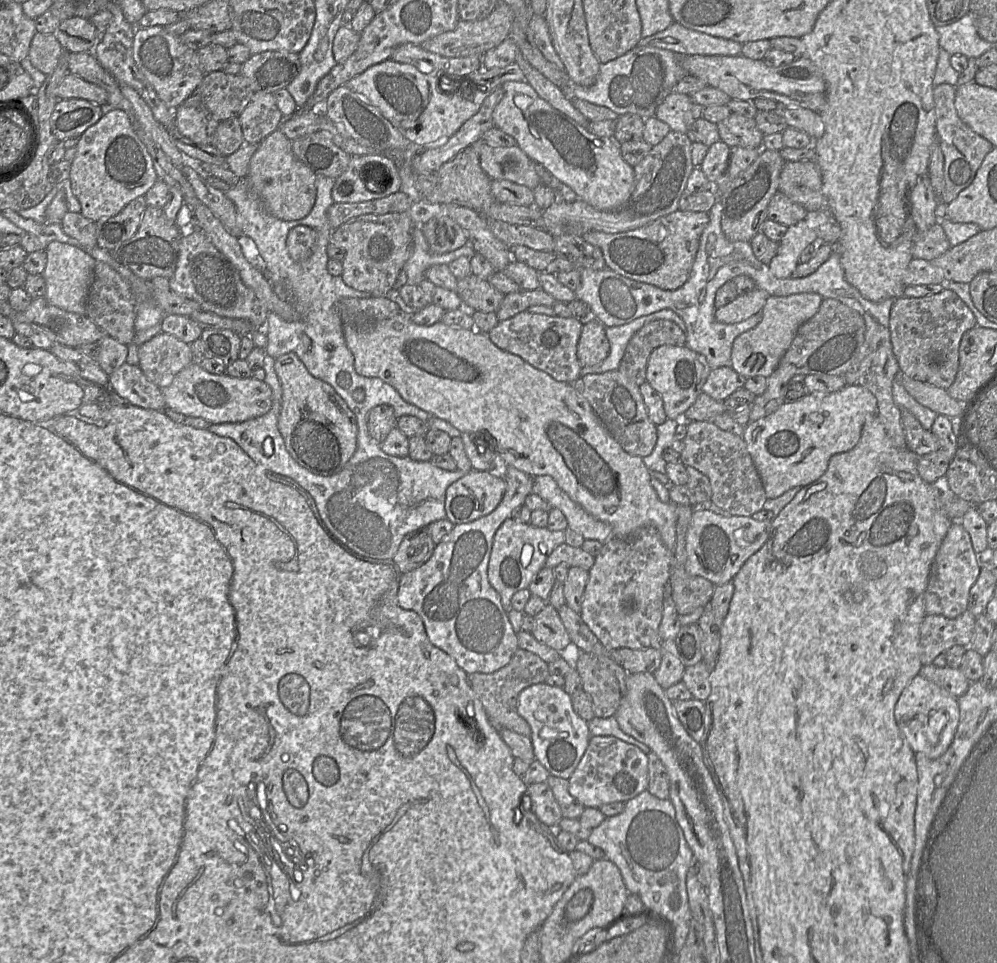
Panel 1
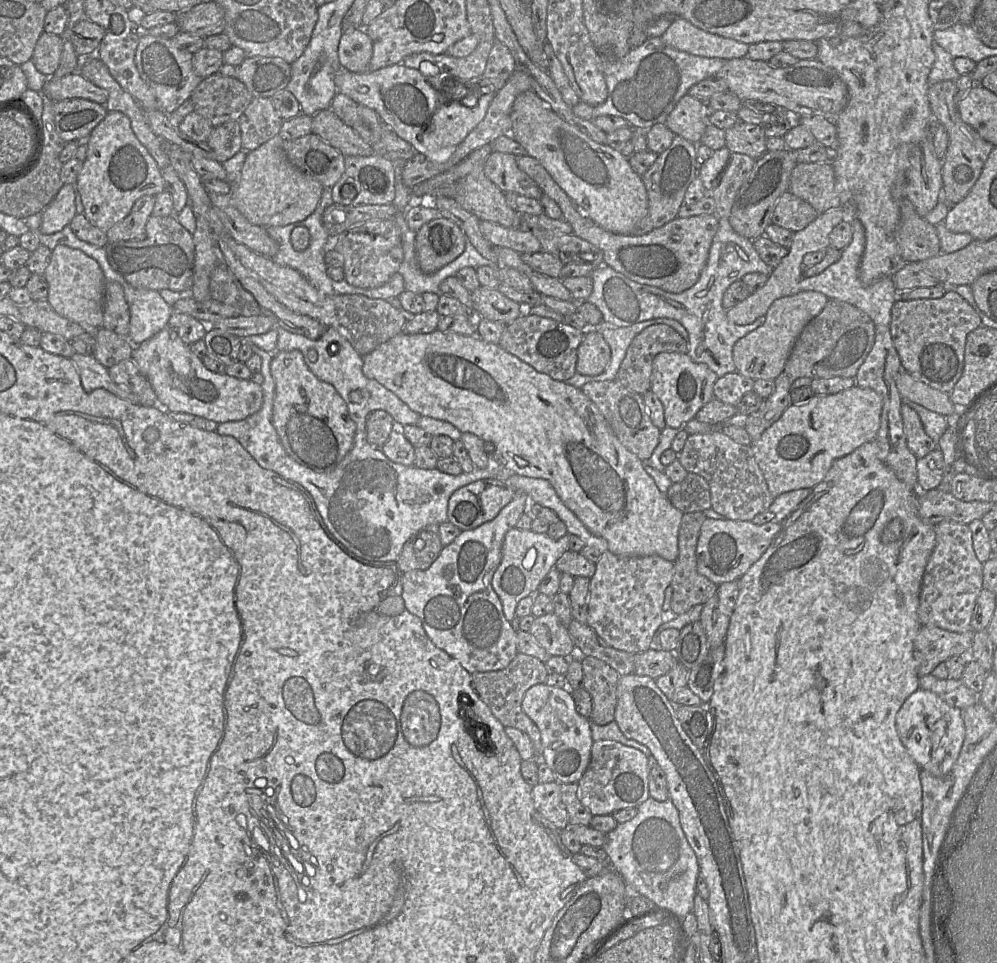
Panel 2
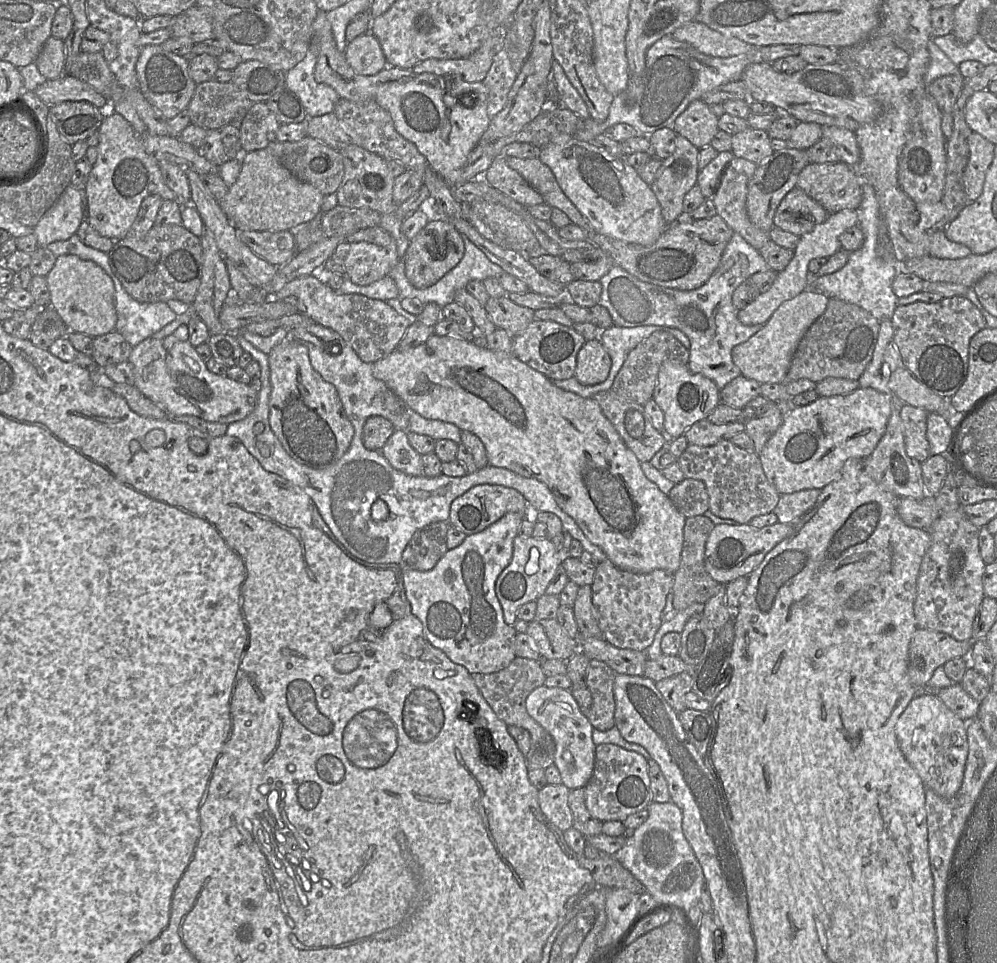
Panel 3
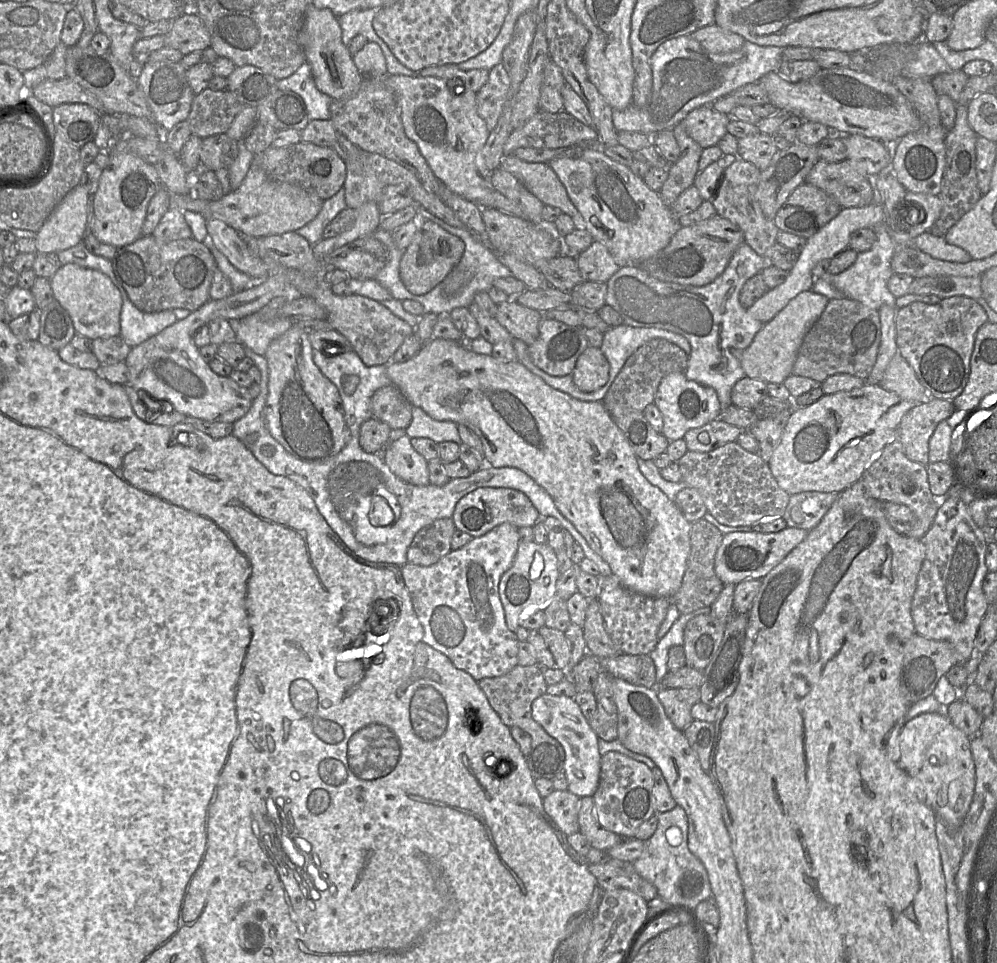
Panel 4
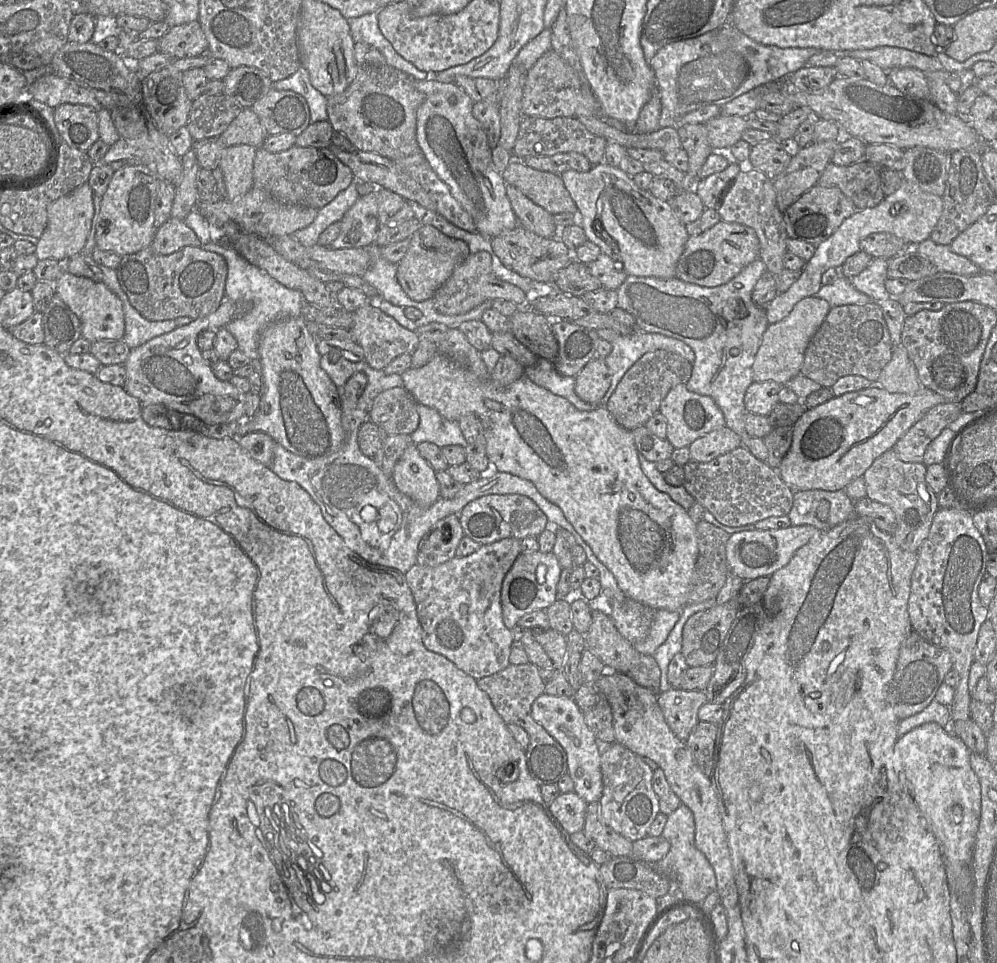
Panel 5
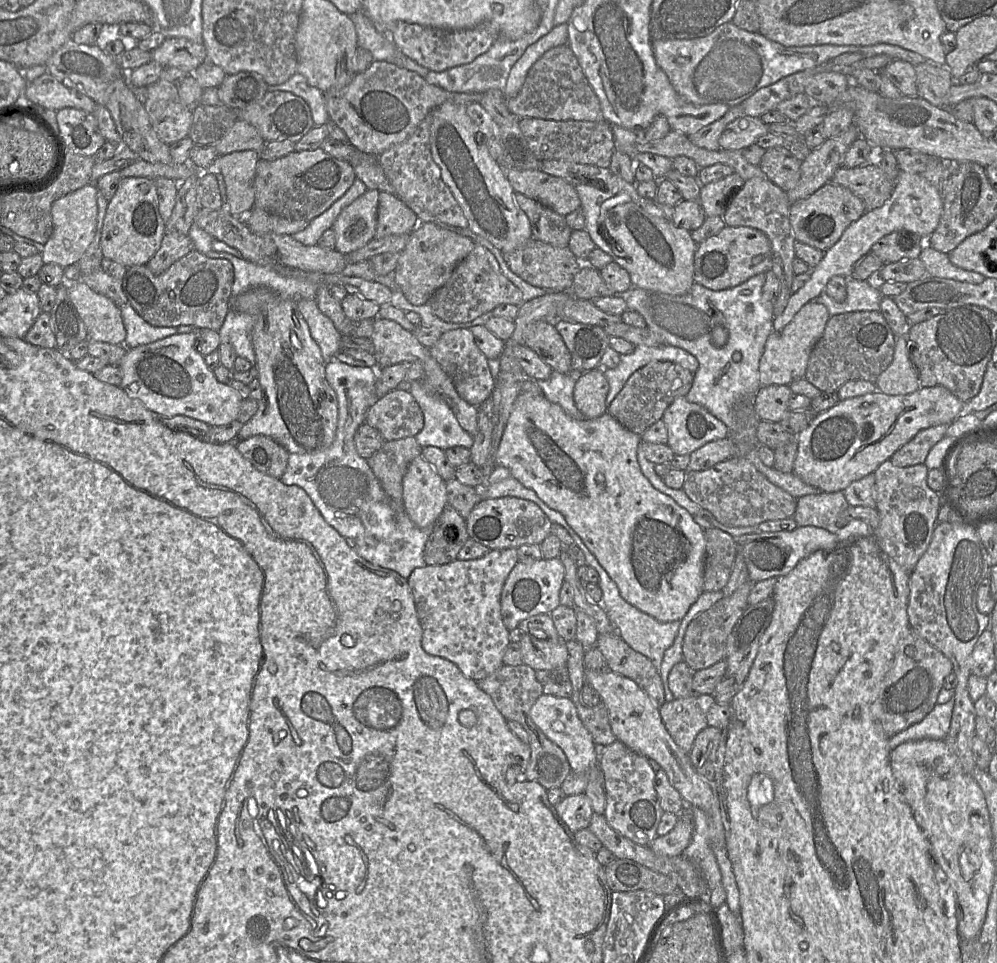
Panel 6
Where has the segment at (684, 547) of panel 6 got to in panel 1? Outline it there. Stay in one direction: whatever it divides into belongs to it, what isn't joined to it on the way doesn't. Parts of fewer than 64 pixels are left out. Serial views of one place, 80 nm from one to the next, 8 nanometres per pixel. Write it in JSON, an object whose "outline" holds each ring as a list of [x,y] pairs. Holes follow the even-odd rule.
{"outline":[[[402,311],[369,327],[344,324],[343,335],[347,347],[353,354],[354,369],[357,374],[365,377],[380,378],[392,386],[406,402],[424,410],[431,417],[447,421],[461,433],[482,434],[488,438],[493,450],[496,452],[496,456],[503,460],[506,465],[513,466],[532,477],[541,475],[551,476],[572,501],[581,506],[594,518],[608,523],[613,529],[614,537],[627,537],[641,527],[652,526],[660,534],[665,546],[674,552],[676,546],[677,505],[672,502],[664,503],[659,499],[651,485],[651,476],[648,468],[643,463],[643,459],[639,456],[630,455],[623,450],[603,425],[589,402],[573,387],[573,383],[556,381],[549,374],[536,369],[521,357],[501,350],[489,339],[487,334],[476,329],[448,326],[441,321],[431,326],[421,326],[414,323],[411,317]]]}

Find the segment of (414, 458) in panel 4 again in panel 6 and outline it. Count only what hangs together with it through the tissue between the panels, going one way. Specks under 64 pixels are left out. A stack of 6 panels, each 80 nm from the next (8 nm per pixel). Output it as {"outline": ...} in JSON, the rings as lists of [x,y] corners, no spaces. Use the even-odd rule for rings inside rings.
{"outline":[[[422,456],[412,460],[404,475],[403,503],[419,528],[432,527],[448,505],[446,481]]]}

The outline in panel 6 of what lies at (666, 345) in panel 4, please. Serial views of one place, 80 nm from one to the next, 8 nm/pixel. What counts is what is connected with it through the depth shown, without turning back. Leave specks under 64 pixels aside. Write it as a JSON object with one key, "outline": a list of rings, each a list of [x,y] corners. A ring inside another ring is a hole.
{"outline":[[[651,361],[631,374],[607,412],[623,427],[642,436],[652,424],[663,418],[665,410],[676,398],[686,397],[693,380],[694,374],[677,363]]]}

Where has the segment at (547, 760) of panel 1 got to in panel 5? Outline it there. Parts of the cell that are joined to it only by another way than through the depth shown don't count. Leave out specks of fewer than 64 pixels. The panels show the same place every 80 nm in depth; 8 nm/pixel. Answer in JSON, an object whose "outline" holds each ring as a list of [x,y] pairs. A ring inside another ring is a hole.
{"outline":[[[544,692],[533,702],[531,715],[565,750],[568,774],[574,782],[574,792],[588,804],[599,802],[603,791],[601,755],[596,745],[596,736],[587,726],[584,713],[574,698]]]}

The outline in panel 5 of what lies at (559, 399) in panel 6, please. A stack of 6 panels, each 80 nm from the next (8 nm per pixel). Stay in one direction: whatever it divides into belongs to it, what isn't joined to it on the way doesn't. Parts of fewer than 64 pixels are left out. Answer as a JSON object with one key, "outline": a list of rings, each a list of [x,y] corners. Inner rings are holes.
{"outline":[[[538,358],[533,366],[525,367],[524,374],[536,385],[567,399],[578,410],[591,411],[599,406],[581,400],[575,392],[575,378],[560,374],[547,359]]]}

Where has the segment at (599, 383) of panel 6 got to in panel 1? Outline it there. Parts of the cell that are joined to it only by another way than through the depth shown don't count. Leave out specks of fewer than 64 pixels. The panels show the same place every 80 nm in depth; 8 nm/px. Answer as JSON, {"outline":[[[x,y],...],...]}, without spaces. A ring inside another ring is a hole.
{"outline":[[[580,319],[583,323],[577,345],[577,358],[581,367],[594,366],[603,362],[610,352],[605,326],[595,319]]]}

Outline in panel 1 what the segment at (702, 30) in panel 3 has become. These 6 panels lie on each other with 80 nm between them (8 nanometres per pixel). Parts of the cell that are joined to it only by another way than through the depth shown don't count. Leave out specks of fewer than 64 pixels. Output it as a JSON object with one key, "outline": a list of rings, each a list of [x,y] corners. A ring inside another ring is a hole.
{"outline":[[[678,22],[652,36],[642,37],[637,46],[668,49],[678,55],[736,56],[742,50],[742,44],[737,41],[692,30]]]}

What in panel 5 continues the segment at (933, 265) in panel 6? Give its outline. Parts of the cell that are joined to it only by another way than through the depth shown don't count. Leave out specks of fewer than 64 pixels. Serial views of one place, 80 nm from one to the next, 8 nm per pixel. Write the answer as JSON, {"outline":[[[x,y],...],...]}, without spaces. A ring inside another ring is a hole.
{"outline":[[[930,238],[919,244],[910,244],[909,249],[916,247],[916,252],[934,264],[939,272],[958,274],[966,277],[976,276],[981,270],[964,256],[955,254],[950,246],[940,245]]]}

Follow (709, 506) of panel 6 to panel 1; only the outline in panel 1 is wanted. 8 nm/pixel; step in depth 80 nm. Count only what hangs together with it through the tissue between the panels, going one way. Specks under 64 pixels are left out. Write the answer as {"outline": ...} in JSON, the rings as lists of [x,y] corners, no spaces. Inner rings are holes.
{"outline":[[[691,421],[687,424],[680,462],[709,478],[712,502],[732,516],[752,516],[763,509],[768,499],[743,437],[722,430],[711,421]]]}

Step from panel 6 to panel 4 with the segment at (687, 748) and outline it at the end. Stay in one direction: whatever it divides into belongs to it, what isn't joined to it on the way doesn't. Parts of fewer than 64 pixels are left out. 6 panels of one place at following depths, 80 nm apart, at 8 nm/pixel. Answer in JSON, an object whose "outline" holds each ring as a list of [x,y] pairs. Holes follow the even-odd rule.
{"outline":[[[659,684],[655,689],[672,724],[678,730],[684,731],[693,721],[692,706],[700,701],[699,688],[664,688]]]}

